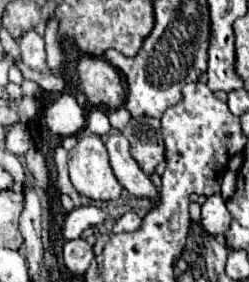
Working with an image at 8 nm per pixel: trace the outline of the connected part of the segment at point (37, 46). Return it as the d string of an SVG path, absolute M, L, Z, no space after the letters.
M28 31L18 39L18 43L20 43L24 65L28 65L34 71L44 71L46 69L44 37L40 37L36 31Z

